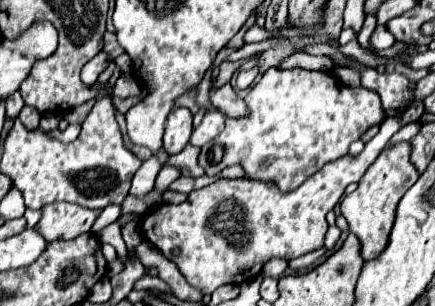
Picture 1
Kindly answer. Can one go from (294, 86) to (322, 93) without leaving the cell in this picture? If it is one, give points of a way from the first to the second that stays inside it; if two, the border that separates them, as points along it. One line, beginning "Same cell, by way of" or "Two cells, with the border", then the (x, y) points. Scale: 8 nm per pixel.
Same cell, by way of (308, 91)

